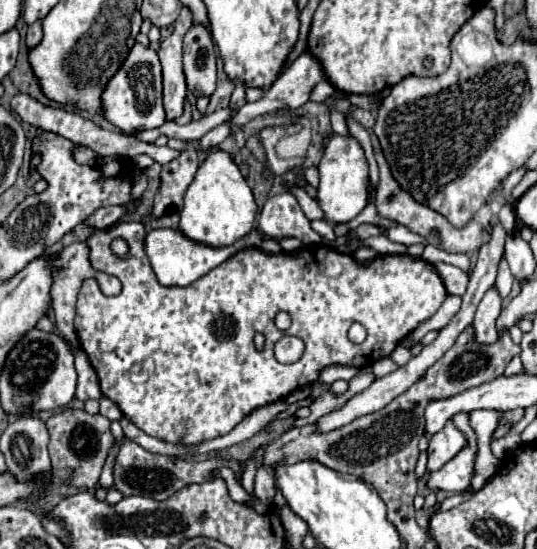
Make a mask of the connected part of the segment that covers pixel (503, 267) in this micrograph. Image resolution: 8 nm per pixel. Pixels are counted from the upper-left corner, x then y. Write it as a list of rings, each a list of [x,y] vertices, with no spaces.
[[[501,257],[501,263],[499,263],[499,275],[497,275],[497,283],[495,287],[501,291],[501,297],[507,297],[509,291],[511,291],[511,285],[513,285],[513,275],[509,271],[509,265],[507,265],[507,259]]]

